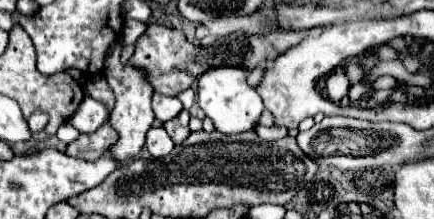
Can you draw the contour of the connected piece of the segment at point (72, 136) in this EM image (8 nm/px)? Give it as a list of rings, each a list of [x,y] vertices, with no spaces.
[[[65,123],[65,125],[61,125],[61,127],[57,129],[55,137],[57,137],[59,141],[63,141],[65,145],[69,145],[71,141],[75,141],[75,139],[79,137],[79,133],[77,133],[77,129],[71,129],[71,125],[69,125],[69,123]]]

